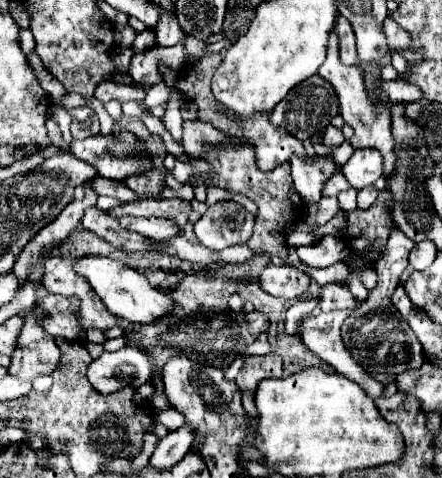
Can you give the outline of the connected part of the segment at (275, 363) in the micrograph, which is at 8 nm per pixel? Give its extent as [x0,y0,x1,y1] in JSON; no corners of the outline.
[237,354,283,420]

